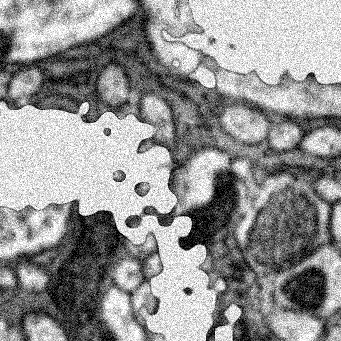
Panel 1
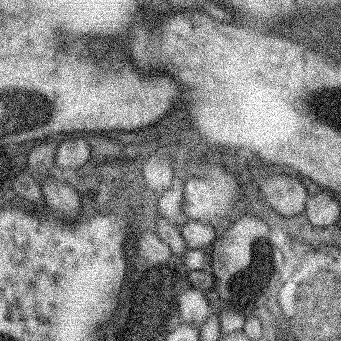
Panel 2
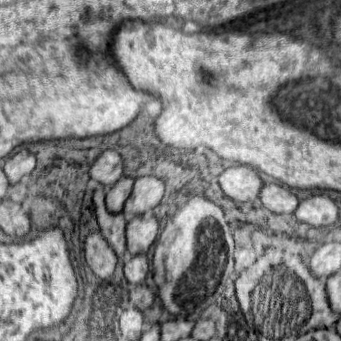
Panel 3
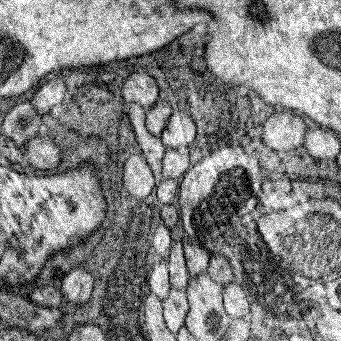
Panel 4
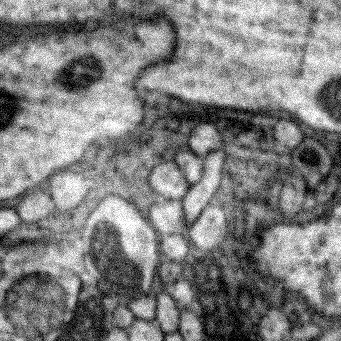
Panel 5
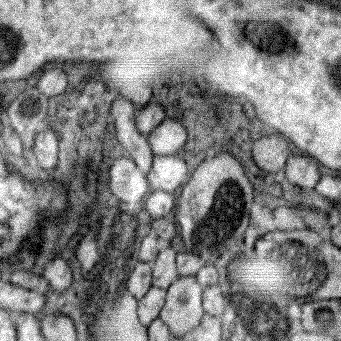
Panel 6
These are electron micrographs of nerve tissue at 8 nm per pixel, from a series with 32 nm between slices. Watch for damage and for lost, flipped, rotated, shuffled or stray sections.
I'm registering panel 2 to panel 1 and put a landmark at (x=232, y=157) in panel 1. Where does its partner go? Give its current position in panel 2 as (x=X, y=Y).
(x=269, y=228)

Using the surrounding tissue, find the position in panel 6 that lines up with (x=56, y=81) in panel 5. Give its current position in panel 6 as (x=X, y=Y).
(x=287, y=45)

